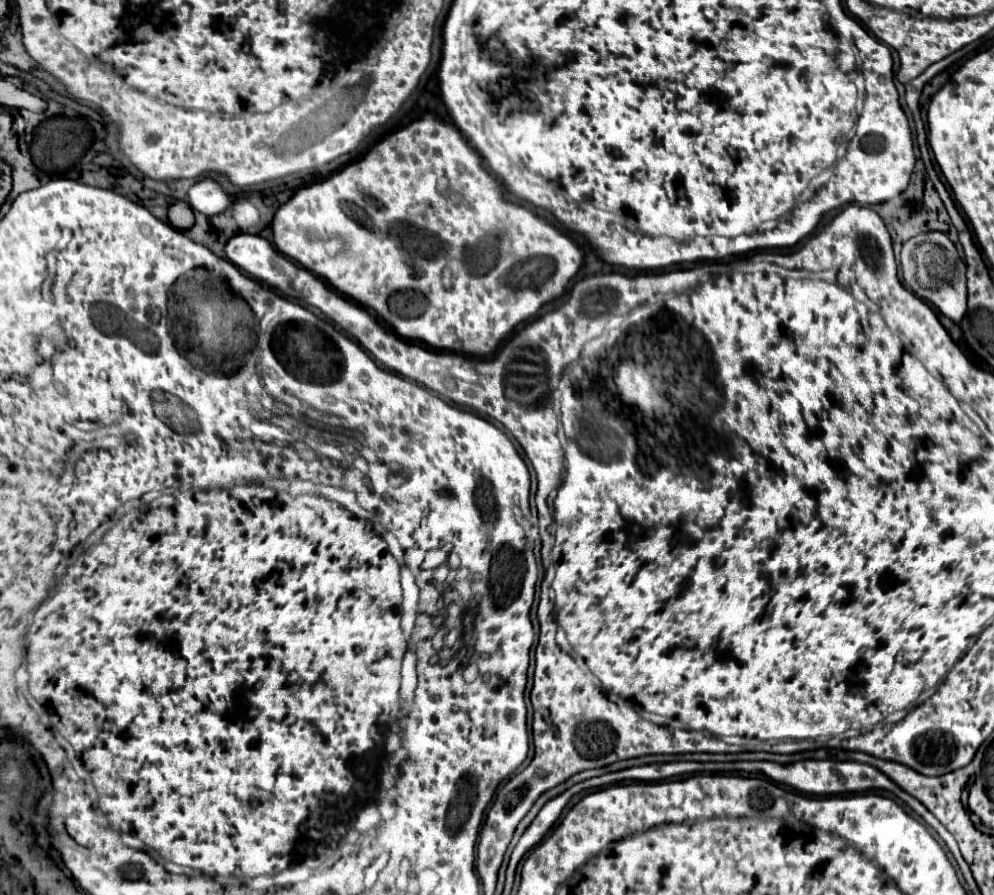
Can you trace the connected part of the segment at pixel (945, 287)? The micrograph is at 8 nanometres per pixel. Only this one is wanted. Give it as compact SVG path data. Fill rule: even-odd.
M929 231L905 241L901 249L901 271L903 271L903 281L919 299L931 303L955 323L963 319L967 309L965 263L959 257L955 245L947 239L947 235L939 231Z

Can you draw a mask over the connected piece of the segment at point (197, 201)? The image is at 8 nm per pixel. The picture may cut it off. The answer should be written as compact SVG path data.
M203 179L189 189L187 203L193 211L213 217L213 215L227 211L227 207L231 205L231 197L219 187L217 181Z

